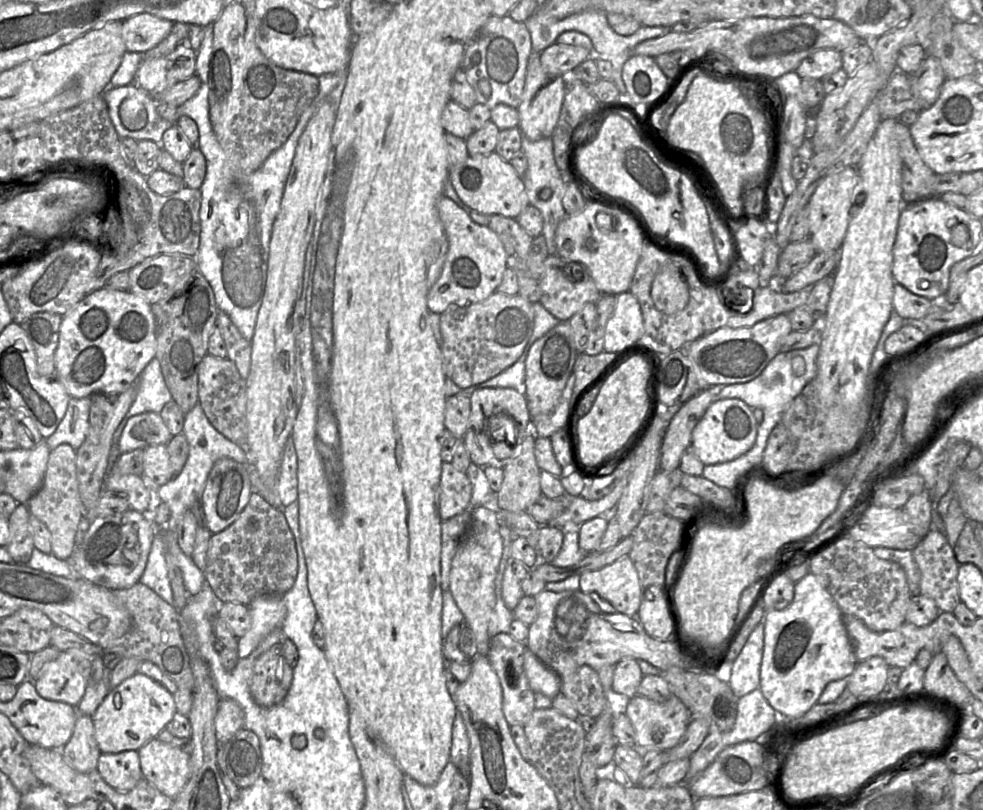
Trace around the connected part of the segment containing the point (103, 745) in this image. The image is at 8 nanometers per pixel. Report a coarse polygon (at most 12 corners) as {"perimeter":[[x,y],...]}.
{"perimeter":[[135,673],[92,715],[101,753],[138,751],[176,713]]}

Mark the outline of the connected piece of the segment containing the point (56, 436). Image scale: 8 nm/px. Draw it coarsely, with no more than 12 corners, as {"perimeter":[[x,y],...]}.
{"perimeter":[[92,397],[71,398],[50,451],[61,444],[75,451],[89,430]]}

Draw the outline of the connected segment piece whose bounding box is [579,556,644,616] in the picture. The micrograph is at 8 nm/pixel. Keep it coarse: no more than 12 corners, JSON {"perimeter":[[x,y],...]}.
{"perimeter":[[623,557],[580,575],[580,590],[637,616],[637,570]]}

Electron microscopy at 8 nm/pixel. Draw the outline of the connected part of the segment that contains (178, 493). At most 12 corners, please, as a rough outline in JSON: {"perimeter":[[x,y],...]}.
{"perimeter":[[199,403],[185,414],[183,469],[155,489],[176,532],[201,502],[218,459],[248,465],[245,451],[213,427]]}

